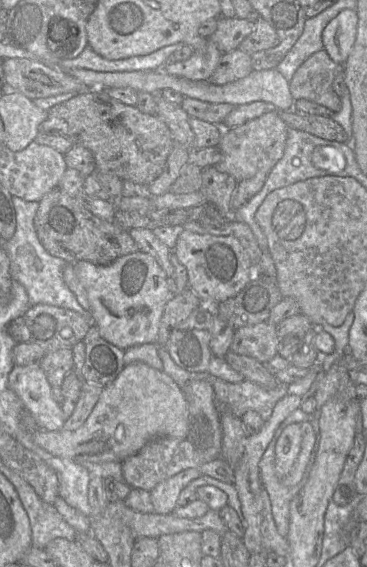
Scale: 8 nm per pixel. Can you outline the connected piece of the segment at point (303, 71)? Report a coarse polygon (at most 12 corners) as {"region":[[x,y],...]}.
{"region":[[324,49],[299,66],[293,99],[339,112],[332,84],[341,67]]}

